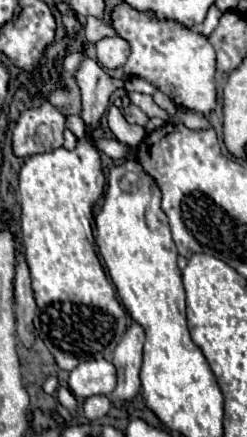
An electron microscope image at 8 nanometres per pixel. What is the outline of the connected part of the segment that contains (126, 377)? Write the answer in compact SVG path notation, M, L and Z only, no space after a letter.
M132 323L118 347L114 349L114 367L118 371L118 385L112 391L110 399L114 407L122 407L124 401L130 401L140 391L140 367L142 367L142 345L144 345L144 329L138 323Z

